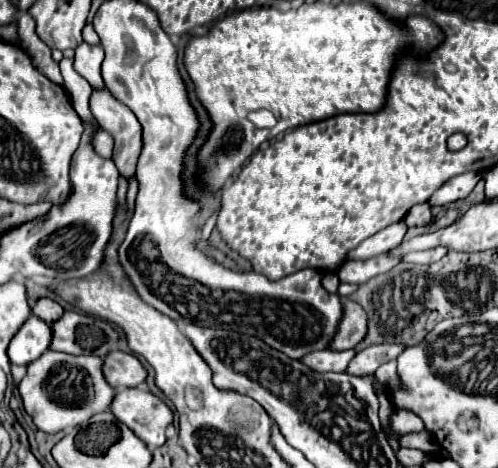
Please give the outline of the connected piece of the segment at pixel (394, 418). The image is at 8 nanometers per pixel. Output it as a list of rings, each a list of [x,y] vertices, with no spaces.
[[[394,408],[390,414],[390,424],[388,424],[388,442],[392,446],[394,452],[400,450],[400,436],[408,434],[408,432],[420,432],[424,430],[422,418],[414,416],[414,412],[404,410],[404,408]]]

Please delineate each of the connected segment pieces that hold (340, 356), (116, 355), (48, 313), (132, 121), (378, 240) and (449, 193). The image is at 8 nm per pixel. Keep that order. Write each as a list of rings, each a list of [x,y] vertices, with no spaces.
[[[320,350],[308,354],[306,358],[302,358],[302,362],[316,372],[346,372],[354,354],[356,354],[354,350],[342,350],[342,352]]]
[[[108,352],[104,358],[104,376],[106,382],[114,388],[114,390],[122,390],[122,388],[130,388],[130,386],[138,386],[146,380],[146,370],[140,364],[140,360],[130,354],[130,352]]]
[[[40,298],[34,306],[32,306],[32,312],[34,312],[34,316],[38,316],[40,320],[44,320],[44,322],[54,322],[54,320],[58,320],[62,314],[64,314],[64,308],[58,304],[58,302],[54,302],[54,300],[50,300],[50,298]]]
[[[108,88],[92,90],[90,112],[102,128],[114,136],[116,146],[112,160],[116,162],[120,174],[130,178],[136,170],[142,148],[142,128],[138,118],[120,100],[116,100]]]
[[[398,220],[394,224],[390,224],[390,228],[384,228],[382,232],[376,232],[374,236],[370,236],[370,240],[364,240],[358,248],[354,248],[354,252],[350,252],[350,260],[366,260],[366,258],[374,258],[382,252],[388,252],[396,246],[400,246],[404,232],[406,232],[406,222]]]
[[[480,172],[458,174],[454,178],[450,178],[442,188],[438,188],[438,192],[434,192],[434,196],[428,200],[428,204],[430,206],[446,206],[450,202],[462,200],[474,190],[474,186],[478,184],[480,178],[482,178]]]

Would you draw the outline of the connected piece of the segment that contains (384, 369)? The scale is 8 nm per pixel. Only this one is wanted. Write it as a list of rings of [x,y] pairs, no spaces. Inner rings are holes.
[[[396,360],[382,364],[374,374],[376,374],[378,382],[384,384],[384,386],[390,386],[390,388],[396,388],[396,386],[400,388],[402,386],[400,380],[398,380],[398,372],[396,372]]]

